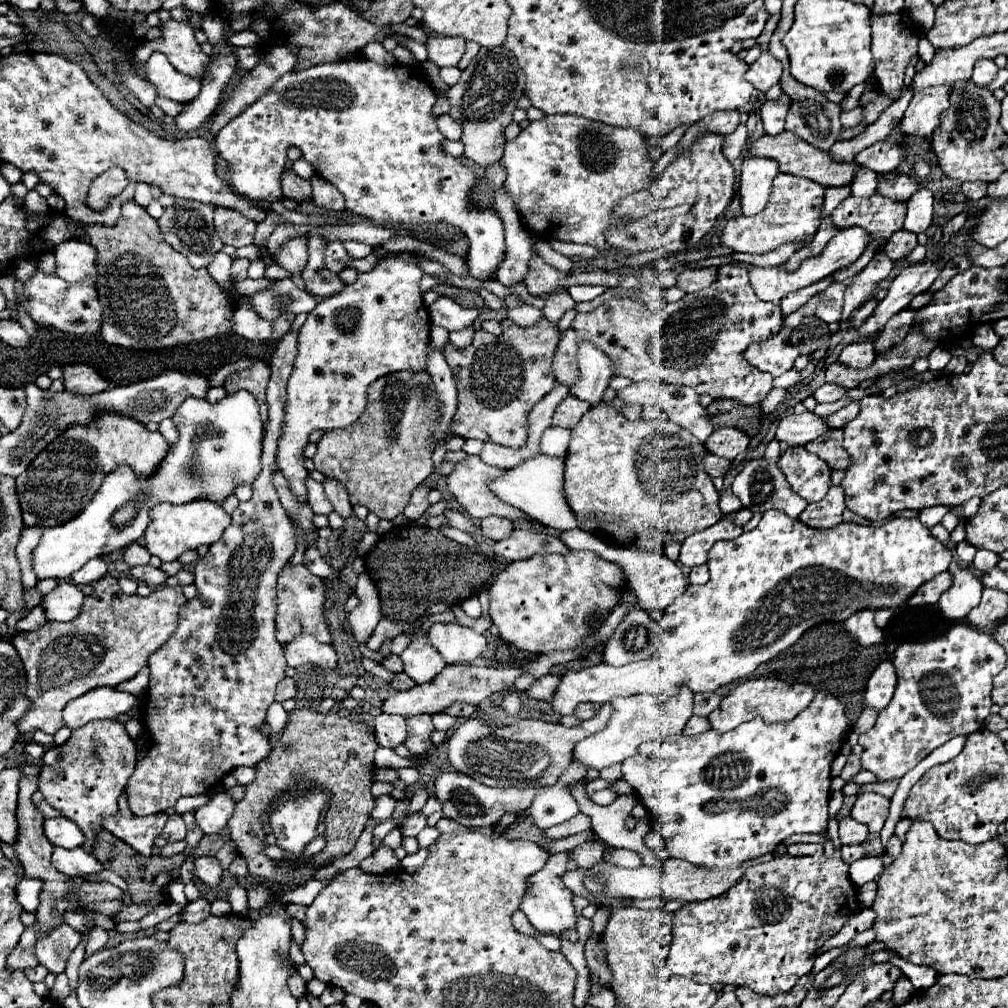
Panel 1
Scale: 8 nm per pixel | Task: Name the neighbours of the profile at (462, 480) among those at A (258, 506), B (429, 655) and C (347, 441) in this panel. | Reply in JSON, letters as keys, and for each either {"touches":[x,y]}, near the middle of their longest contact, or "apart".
{"A":"apart","B":"apart","C":"apart"}

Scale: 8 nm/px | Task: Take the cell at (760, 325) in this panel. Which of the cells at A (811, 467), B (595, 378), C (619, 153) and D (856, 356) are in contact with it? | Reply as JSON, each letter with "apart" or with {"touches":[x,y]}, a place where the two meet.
{"A":"apart","B":{"touches":[597,348]},"C":"apart","D":"apart"}

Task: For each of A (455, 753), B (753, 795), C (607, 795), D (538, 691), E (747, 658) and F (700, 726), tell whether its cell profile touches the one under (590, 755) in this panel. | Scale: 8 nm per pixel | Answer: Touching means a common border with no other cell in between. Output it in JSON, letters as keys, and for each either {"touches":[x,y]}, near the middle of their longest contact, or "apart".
{"A":{"touches":[591,735]},"B":{"touches":[651,741]},"C":"apart","D":"apart","E":{"touches":[654,694]},"F":{"touches":[685,724]}}

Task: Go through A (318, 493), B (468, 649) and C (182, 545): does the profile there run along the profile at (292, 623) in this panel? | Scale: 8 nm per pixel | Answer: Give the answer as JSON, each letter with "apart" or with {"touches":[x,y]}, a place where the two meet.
{"A":"apart","B":"apart","C":"apart"}

